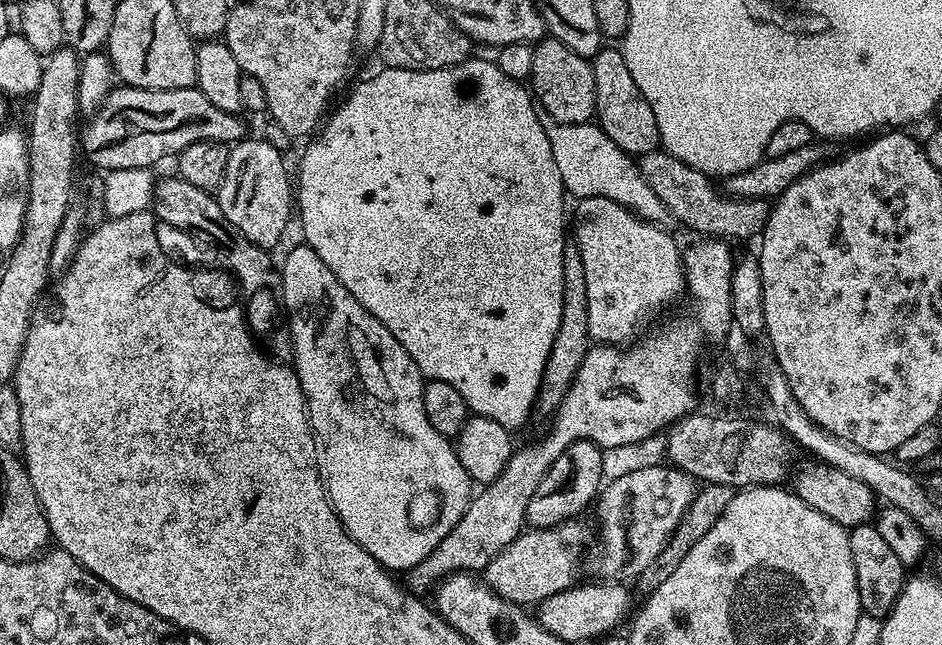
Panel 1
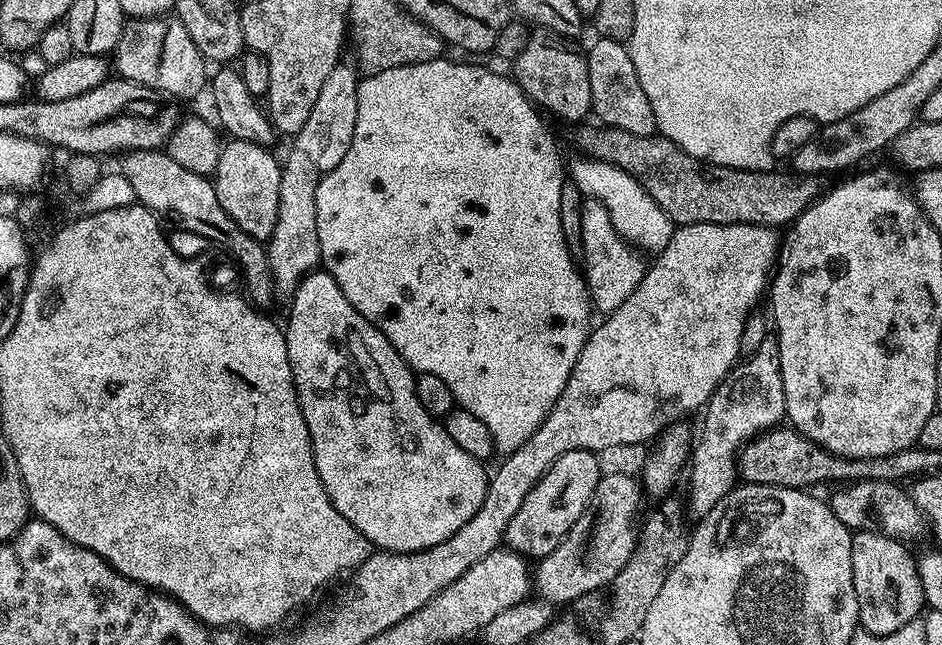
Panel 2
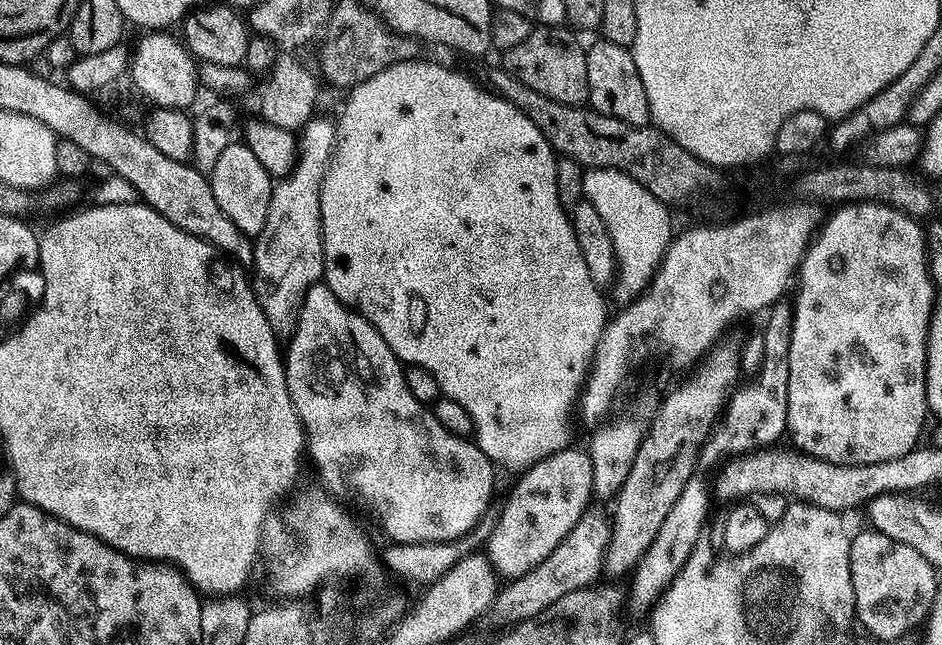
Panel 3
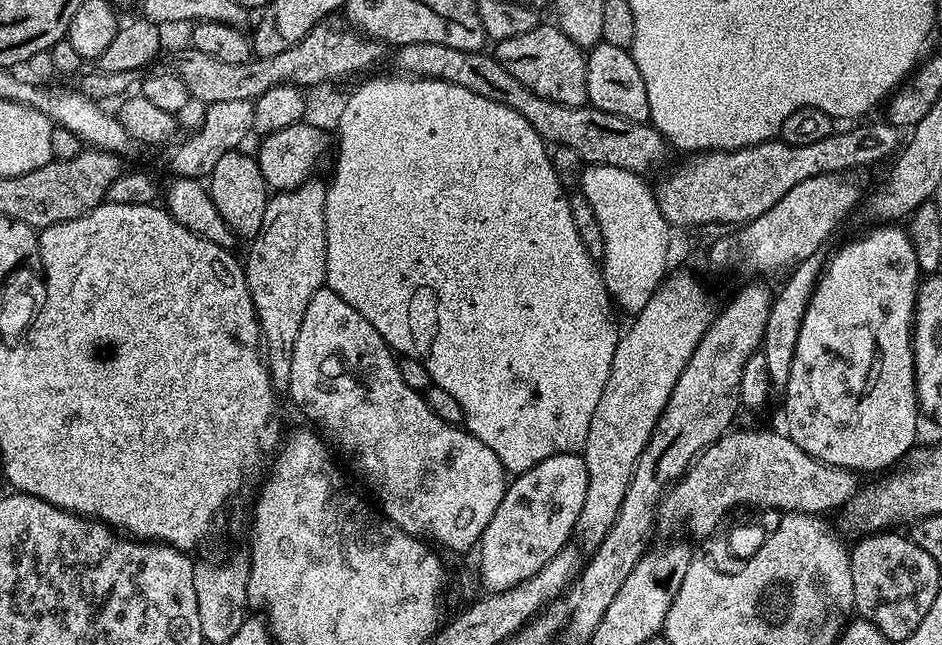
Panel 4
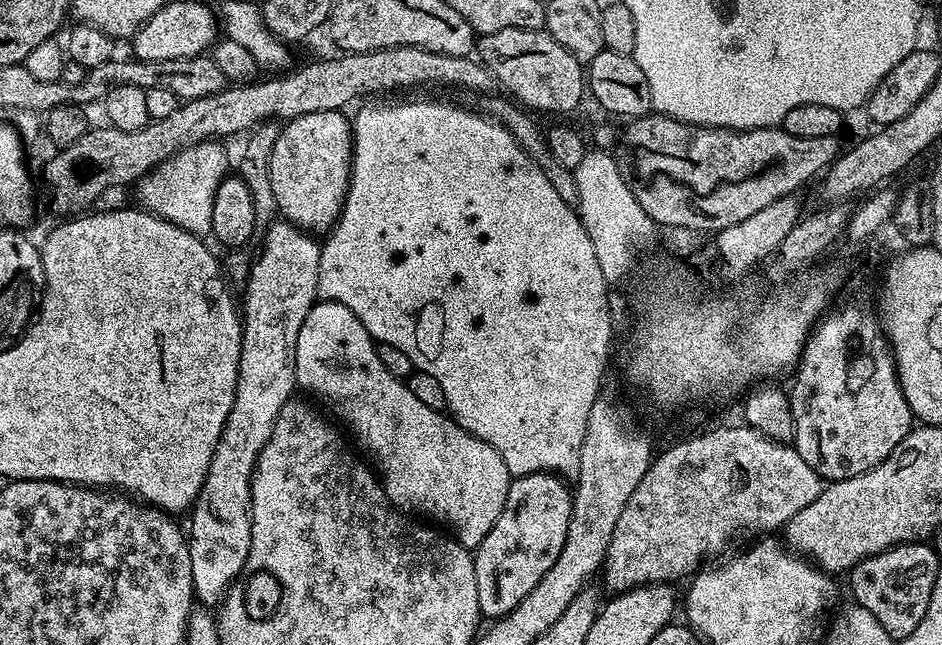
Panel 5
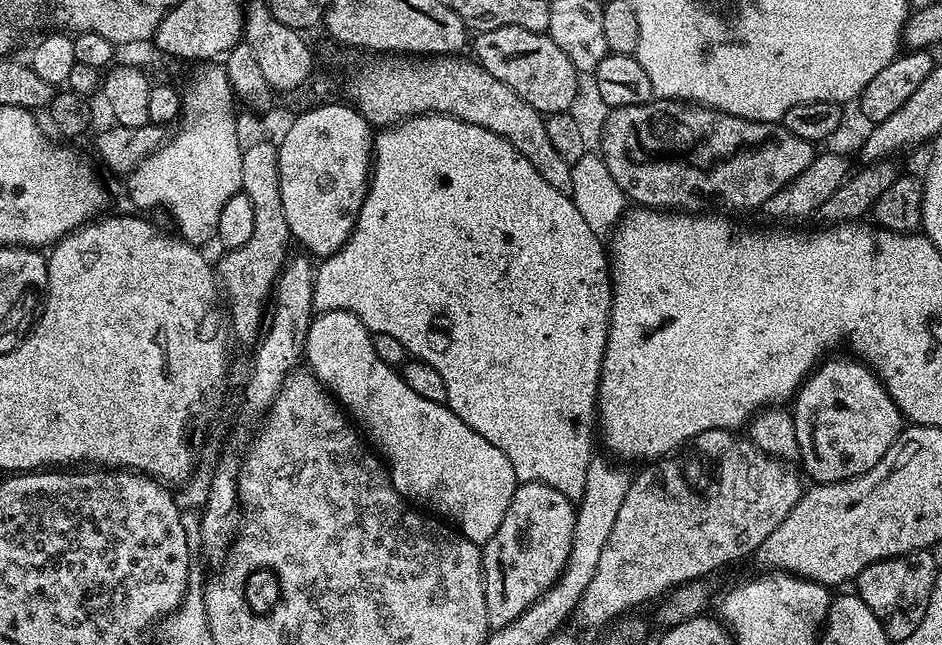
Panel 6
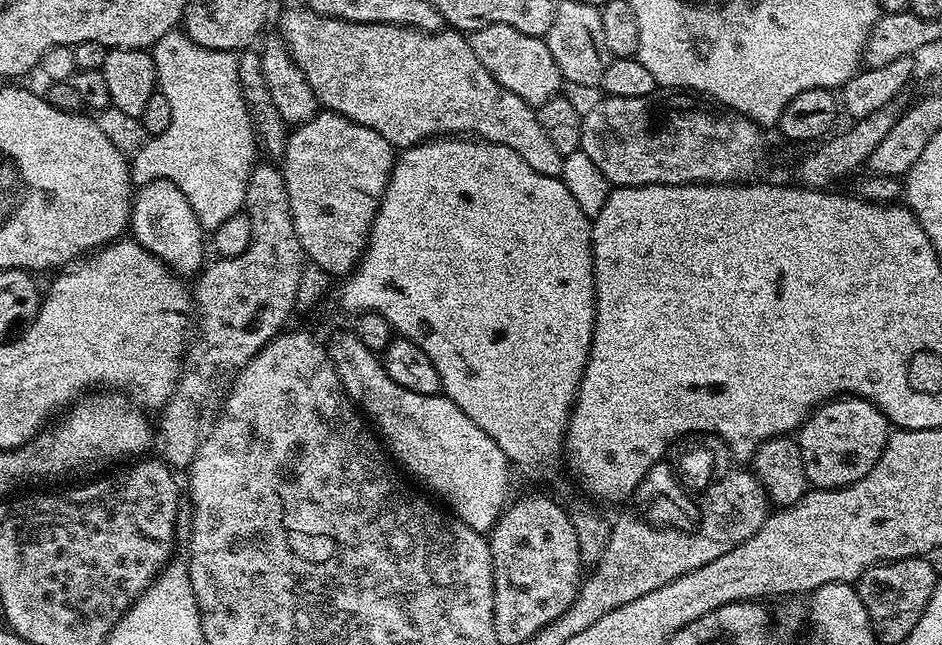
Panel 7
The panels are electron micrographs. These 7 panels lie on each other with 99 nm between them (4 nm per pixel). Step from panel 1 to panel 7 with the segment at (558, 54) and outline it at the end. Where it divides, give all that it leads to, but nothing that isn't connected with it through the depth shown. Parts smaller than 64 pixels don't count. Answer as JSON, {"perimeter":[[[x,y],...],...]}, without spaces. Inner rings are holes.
{"perimeter":[[[486,26],[482,30],[467,33],[466,39],[470,50],[474,50],[474,58],[486,66],[486,70],[510,94],[518,94],[533,106],[539,106],[554,98],[561,91],[562,77],[558,70],[558,62],[554,62],[554,54],[550,54],[547,39],[530,34],[522,34],[522,30],[514,30],[514,26]]]}

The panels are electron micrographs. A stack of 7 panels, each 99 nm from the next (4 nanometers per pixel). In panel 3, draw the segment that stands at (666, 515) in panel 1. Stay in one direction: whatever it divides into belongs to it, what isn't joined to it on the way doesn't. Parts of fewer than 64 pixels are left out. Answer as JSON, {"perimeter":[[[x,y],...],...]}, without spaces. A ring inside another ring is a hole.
{"perimeter":[[[596,506],[588,507],[582,514],[582,518],[578,518],[574,530],[570,530],[570,534],[566,534],[566,538],[562,538],[562,542],[542,563],[534,566],[534,570],[530,570],[526,574],[515,577],[511,582],[505,583],[508,584],[505,588],[503,585],[499,589],[494,605],[495,611],[500,611],[501,618],[508,620],[507,622],[529,620],[532,616],[537,616],[542,610],[554,606],[554,602],[558,602],[558,598],[566,598],[566,594],[570,594],[574,590],[595,585],[605,571],[604,556],[608,553],[608,543],[611,537],[612,520],[609,513],[604,513],[602,509],[596,508]]]}

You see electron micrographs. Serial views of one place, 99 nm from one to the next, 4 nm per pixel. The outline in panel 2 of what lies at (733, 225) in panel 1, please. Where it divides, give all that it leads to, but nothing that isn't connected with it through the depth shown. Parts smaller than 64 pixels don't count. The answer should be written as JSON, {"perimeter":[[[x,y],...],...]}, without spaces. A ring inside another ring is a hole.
{"perimeter":[[[595,126],[588,128],[580,136],[580,142],[589,155],[596,159],[605,160],[630,174],[662,206],[662,210],[671,218],[673,225],[681,224],[761,224],[764,228],[773,230],[783,229],[791,225],[793,220],[808,208],[816,198],[817,181],[811,176],[798,176],[784,172],[767,172],[761,170],[738,170],[737,168],[718,168],[715,164],[705,164],[695,160],[686,150],[682,150],[674,142],[670,142],[662,135],[638,136],[626,134],[626,130]]]}

